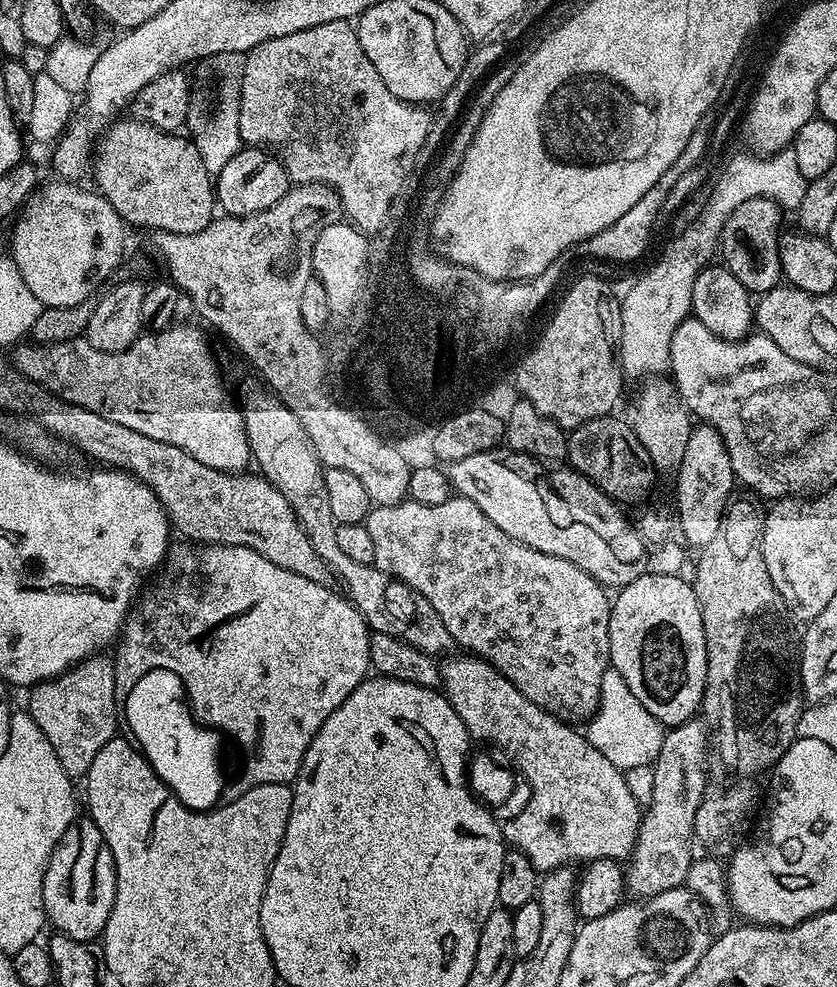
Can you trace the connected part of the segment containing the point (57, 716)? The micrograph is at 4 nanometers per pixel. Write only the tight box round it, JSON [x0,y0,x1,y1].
[26,655,118,777]

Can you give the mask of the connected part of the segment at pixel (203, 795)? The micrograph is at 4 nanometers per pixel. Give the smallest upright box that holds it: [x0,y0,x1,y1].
[122,667,224,812]

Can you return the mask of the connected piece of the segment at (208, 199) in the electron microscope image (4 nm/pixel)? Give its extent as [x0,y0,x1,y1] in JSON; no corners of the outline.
[94,119,214,234]

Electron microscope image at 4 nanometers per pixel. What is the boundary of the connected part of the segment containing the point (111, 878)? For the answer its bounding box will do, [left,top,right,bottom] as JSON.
[44,818,116,942]

